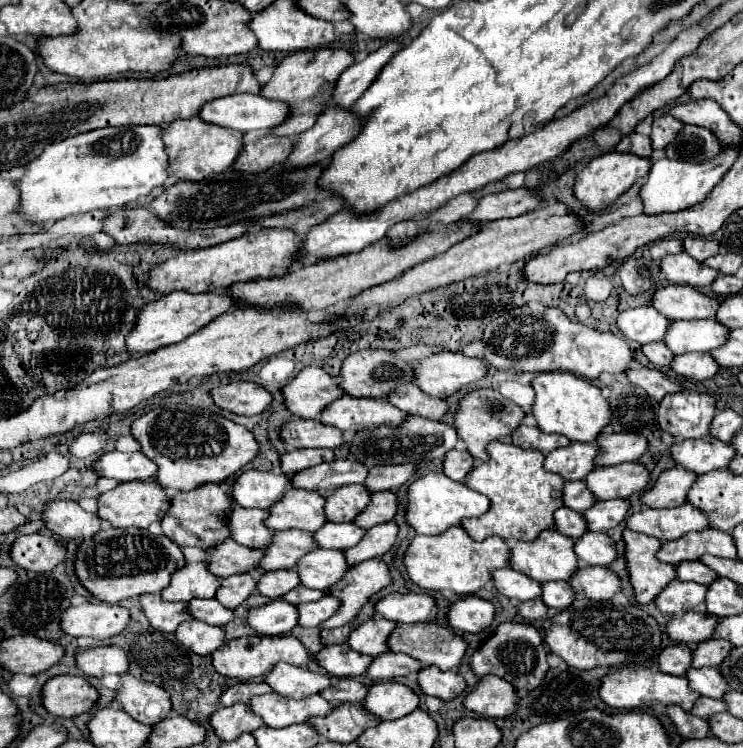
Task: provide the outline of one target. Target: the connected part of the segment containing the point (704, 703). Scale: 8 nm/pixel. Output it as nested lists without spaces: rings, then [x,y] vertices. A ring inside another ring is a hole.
[[[701,697],[701,699],[695,703],[695,707],[691,709],[693,715],[705,717],[705,719],[709,719],[709,715],[723,713],[723,711],[727,711],[725,701],[723,701],[723,699],[709,699],[709,697]]]

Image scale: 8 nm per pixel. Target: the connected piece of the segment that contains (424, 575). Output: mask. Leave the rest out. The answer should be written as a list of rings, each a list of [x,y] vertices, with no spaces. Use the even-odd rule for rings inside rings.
[[[453,527],[437,537],[417,535],[405,555],[405,565],[411,581],[429,591],[453,591],[457,595],[473,595],[493,577],[491,571],[509,565],[509,545],[501,537],[473,541],[463,527]]]

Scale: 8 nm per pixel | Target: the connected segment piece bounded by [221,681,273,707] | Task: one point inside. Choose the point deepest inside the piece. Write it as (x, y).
(242, 693)

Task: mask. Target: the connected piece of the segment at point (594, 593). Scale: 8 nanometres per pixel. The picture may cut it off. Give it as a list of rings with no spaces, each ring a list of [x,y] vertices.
[[[583,567],[581,571],[575,571],[569,583],[577,591],[577,595],[593,601],[607,601],[623,589],[619,575],[609,567]]]

